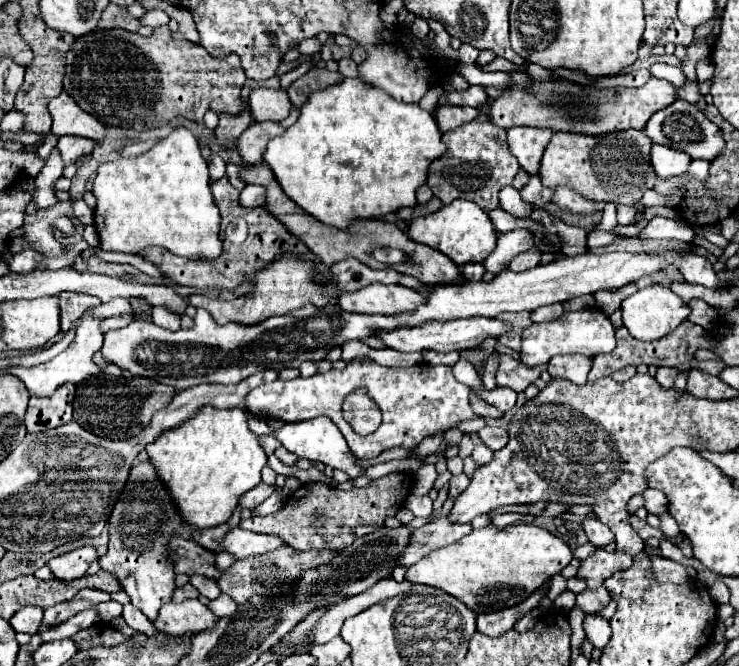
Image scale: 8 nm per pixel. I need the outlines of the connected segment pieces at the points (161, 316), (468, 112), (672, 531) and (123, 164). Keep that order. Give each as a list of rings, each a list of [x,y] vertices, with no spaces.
[[[154,307],[152,311],[152,321],[158,325],[158,327],[164,327],[168,331],[178,331],[180,329],[180,317],[162,309],[162,307]]]
[[[444,105],[436,111],[436,123],[438,123],[440,131],[446,133],[446,131],[454,131],[454,127],[462,127],[462,125],[474,121],[478,115],[480,115],[480,111],[474,107]]]
[[[668,513],[658,516],[660,519],[660,529],[669,539],[674,539],[680,533],[678,524],[674,518]]]
[[[184,127],[174,129],[144,155],[100,165],[92,193],[98,199],[94,209],[94,227],[100,237],[100,249],[104,251],[140,255],[148,247],[164,247],[174,255],[188,259],[216,259],[222,253],[222,241],[218,237],[220,213],[210,191],[208,165],[200,155],[196,137]]]

